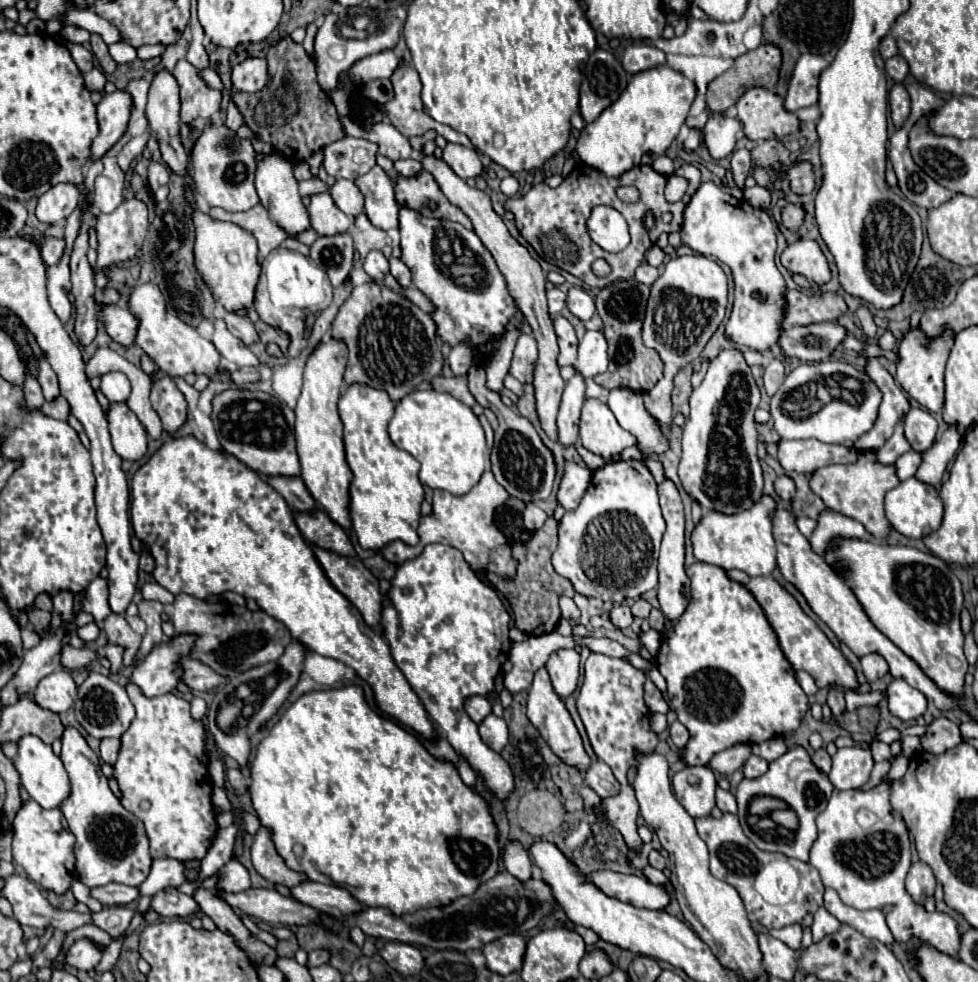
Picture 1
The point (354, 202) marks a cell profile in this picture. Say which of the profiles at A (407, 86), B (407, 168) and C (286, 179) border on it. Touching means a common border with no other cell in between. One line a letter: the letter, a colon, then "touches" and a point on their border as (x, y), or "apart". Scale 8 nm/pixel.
A: apart
B: apart
C: apart

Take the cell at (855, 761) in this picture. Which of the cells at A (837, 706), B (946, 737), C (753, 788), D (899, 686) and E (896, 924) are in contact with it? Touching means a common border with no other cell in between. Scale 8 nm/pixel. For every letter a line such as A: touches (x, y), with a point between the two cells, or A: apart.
A: apart
B: apart
C: touches (831, 781)
D: apart
E: touches (846, 789)

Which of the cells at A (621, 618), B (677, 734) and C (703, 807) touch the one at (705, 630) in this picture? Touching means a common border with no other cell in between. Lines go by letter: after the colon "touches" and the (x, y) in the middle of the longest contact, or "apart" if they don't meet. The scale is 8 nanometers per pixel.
A: apart
B: touches (686, 729)
C: touches (698, 764)

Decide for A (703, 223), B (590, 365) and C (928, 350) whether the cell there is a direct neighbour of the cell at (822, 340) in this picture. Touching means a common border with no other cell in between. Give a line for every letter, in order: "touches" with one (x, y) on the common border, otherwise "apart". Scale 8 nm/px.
A: touches (780, 336)
B: apart
C: apart

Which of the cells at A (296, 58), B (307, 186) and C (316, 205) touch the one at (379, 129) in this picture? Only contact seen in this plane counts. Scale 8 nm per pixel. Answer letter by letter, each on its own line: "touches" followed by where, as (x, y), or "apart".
A: touches (342, 126)
B: apart
C: apart

